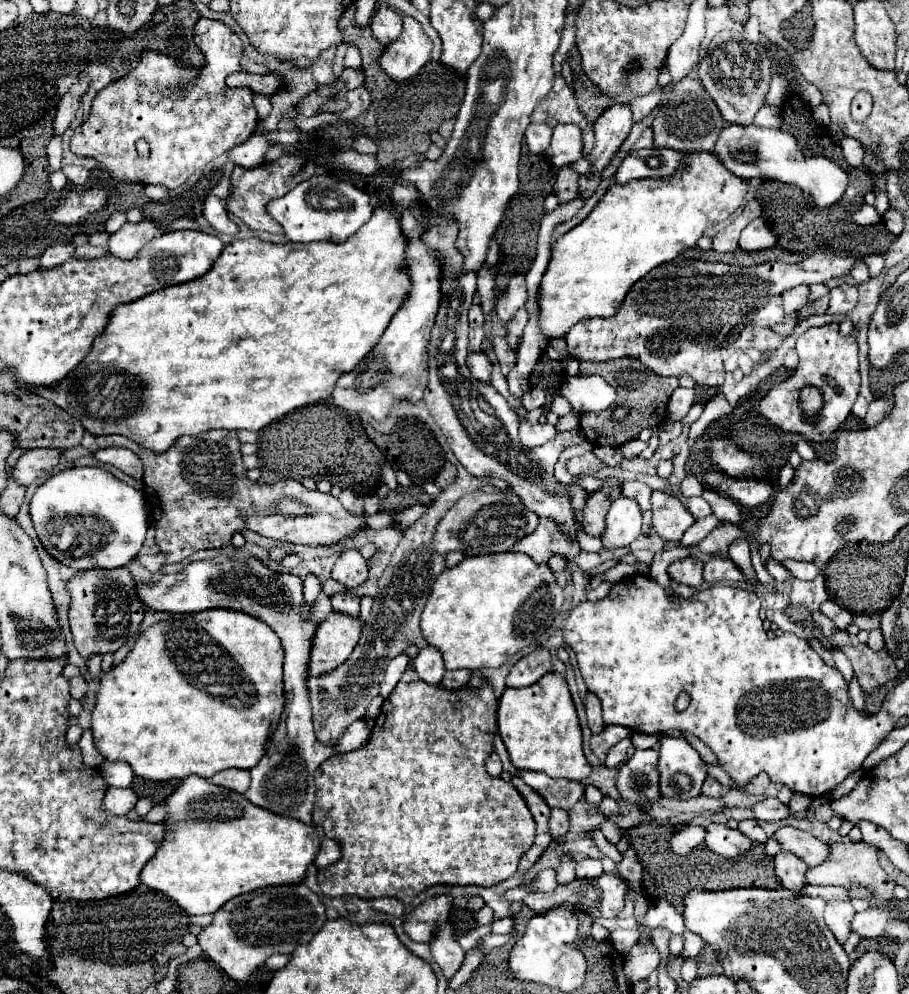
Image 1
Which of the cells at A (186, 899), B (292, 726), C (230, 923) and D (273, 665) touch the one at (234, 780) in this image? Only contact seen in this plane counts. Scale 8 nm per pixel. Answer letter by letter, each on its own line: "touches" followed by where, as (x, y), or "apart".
A: touches (225, 787)
B: touches (249, 784)
C: apart
D: touches (227, 768)

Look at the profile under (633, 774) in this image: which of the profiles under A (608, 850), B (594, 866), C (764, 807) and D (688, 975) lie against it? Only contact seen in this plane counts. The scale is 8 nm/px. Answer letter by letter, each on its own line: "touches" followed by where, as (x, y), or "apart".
A: apart
B: apart
C: apart
D: apart

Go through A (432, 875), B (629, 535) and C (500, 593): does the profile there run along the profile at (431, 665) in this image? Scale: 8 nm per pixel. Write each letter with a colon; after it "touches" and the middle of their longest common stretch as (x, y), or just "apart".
A: touches (423, 679)
B: apart
C: touches (441, 653)

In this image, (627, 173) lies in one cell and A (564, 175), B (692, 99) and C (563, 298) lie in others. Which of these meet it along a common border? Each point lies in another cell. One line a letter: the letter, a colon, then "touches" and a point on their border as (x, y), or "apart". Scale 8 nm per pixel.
A: apart
B: touches (669, 147)
C: touches (655, 178)

